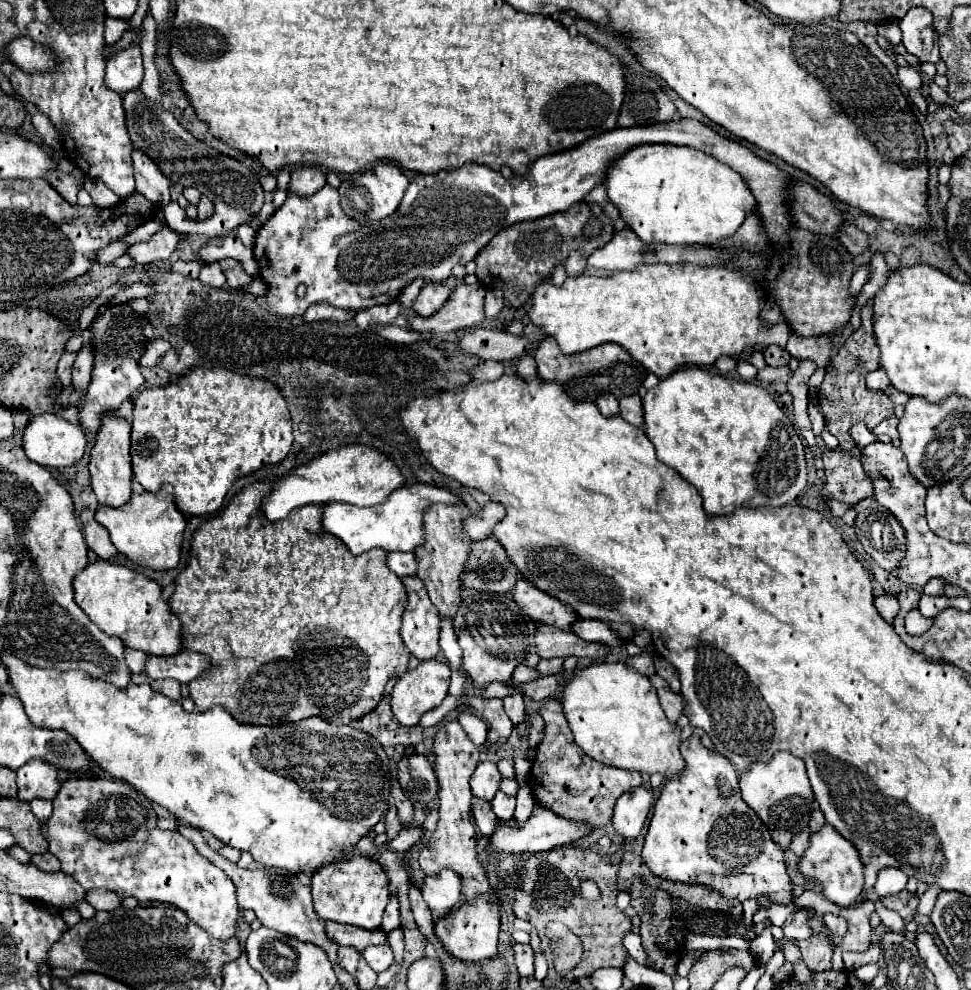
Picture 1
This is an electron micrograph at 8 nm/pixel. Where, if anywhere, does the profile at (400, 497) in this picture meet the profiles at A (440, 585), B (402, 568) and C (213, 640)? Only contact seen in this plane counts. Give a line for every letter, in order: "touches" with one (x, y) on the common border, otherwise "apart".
A: touches (422, 519)
B: touches (399, 551)
C: touches (343, 542)

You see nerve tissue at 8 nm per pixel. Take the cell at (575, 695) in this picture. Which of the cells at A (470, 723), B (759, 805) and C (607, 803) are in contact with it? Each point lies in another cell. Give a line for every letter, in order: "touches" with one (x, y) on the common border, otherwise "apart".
A: apart
B: apart
C: touches (579, 746)

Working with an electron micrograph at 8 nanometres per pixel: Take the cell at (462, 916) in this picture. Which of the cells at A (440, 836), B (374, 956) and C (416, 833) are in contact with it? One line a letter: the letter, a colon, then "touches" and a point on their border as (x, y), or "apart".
A: touches (479, 897)
B: apart
C: apart

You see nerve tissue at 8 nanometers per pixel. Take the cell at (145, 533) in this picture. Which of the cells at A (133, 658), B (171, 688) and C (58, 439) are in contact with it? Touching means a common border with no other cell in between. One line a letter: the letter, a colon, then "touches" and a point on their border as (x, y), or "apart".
A: apart
B: apart
C: apart

